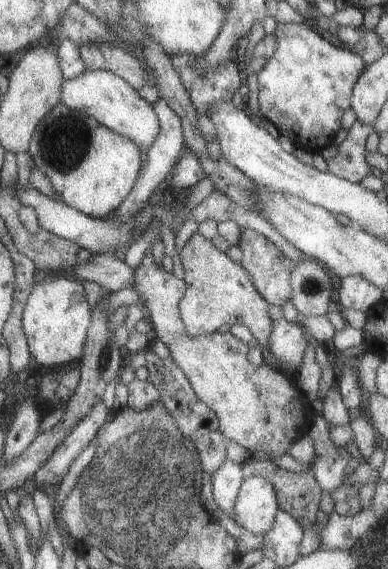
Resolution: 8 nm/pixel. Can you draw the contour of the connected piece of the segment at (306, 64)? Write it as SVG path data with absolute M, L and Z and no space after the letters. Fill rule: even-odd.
M277 22L272 35L275 38L275 50L271 53L271 58L256 72L258 112L264 120L271 122L281 135L285 135L293 147L317 154L332 142L341 129L339 119L343 112L350 108L351 89L363 72L365 64L357 51L329 44L315 30L309 28L309 22Z

